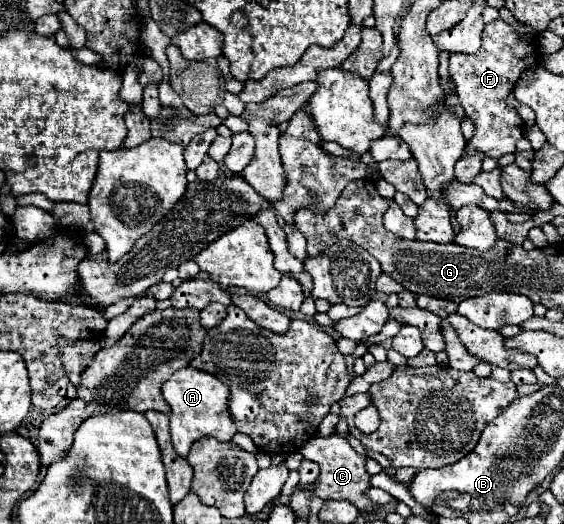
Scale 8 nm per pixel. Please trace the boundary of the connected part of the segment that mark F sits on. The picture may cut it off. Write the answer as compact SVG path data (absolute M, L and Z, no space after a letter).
M499 18L485 26L483 44L475 54L451 54L449 74L455 82L457 96L467 112L467 118L475 122L475 134L467 142L465 152L479 150L485 156L499 158L515 150L517 140L523 134L523 120L515 108L509 108L507 98L525 68L539 64L539 56L543 56L537 40L533 42L523 40L515 26Z

